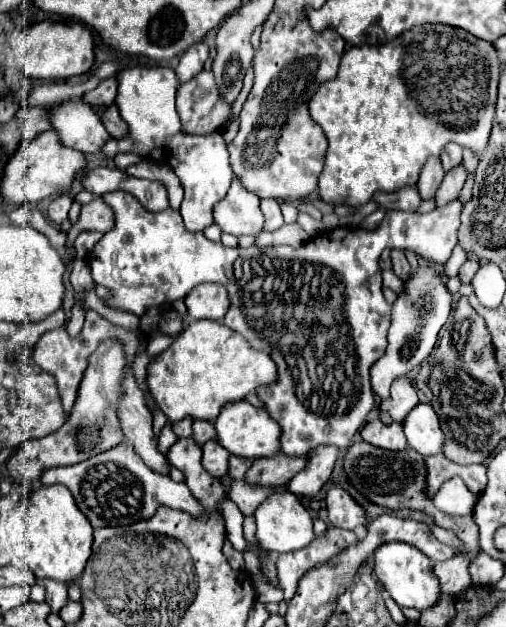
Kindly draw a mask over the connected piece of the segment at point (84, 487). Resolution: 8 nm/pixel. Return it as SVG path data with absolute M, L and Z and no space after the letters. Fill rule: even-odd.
M128 441L114 447L114 451L100 453L88 461L72 467L52 467L42 479L46 485L62 483L74 495L78 509L86 515L92 527L122 527L150 519L158 507L166 505L182 509L192 517L202 517L202 503L190 493L186 483L176 483L168 475L160 475L144 465Z

